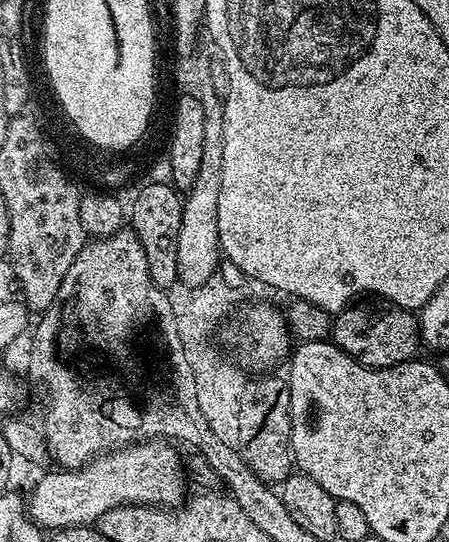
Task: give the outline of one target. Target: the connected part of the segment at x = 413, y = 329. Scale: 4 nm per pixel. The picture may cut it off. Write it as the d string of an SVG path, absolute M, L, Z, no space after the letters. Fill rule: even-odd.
M353 303L341 309L335 314L332 322L331 342L337 345L346 355L353 357L360 365L369 365L371 369L385 369L391 365L400 365L404 361L413 360L416 353L422 349L420 340L420 322L417 314L411 309L398 309L395 307L384 307L388 309L379 309L378 306L372 305L367 309L361 303Z

